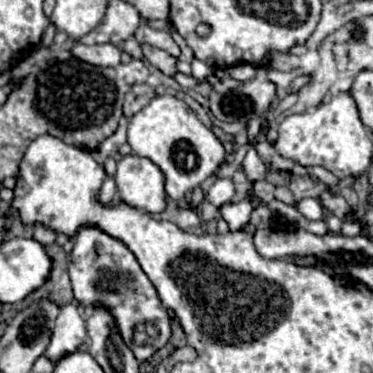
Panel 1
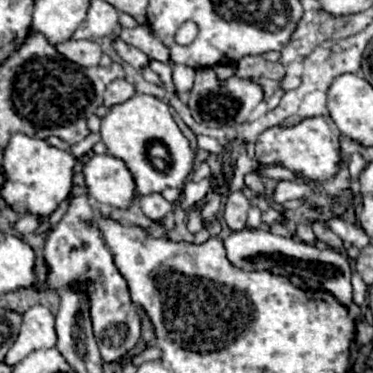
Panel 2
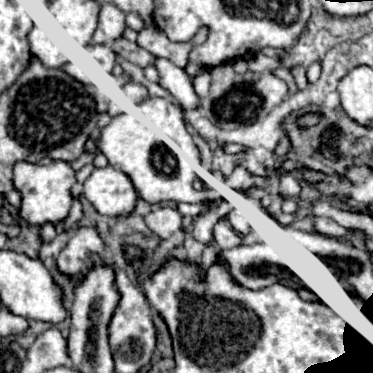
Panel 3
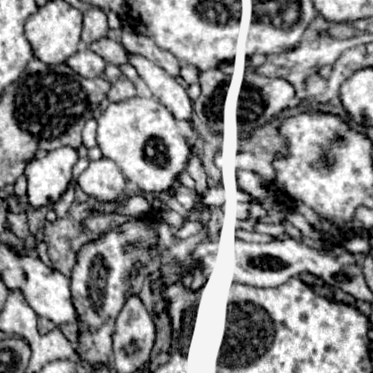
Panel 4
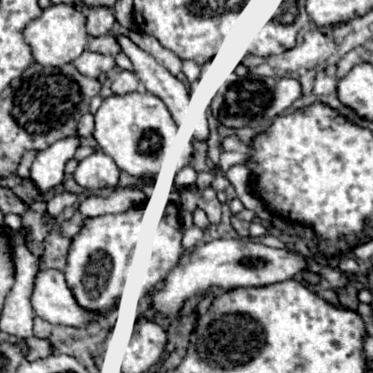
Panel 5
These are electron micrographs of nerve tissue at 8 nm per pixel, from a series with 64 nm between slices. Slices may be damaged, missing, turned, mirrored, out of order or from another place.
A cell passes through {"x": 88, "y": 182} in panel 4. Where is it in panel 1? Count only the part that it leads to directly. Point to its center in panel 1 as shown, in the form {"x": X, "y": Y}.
{"x": 141, "y": 183}

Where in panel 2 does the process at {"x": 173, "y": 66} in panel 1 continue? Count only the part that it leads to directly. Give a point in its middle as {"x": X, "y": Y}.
{"x": 132, "y": 55}

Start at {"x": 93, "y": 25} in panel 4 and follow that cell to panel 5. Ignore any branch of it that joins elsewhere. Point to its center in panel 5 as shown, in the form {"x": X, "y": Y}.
{"x": 100, "y": 21}

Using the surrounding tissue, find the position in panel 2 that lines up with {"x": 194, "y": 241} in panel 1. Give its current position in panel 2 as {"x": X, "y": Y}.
{"x": 167, "y": 245}

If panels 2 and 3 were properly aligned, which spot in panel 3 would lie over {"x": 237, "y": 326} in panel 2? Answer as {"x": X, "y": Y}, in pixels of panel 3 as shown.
{"x": 247, "y": 339}

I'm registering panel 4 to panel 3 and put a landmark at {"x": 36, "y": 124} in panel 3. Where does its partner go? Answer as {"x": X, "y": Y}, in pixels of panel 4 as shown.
{"x": 42, "y": 114}

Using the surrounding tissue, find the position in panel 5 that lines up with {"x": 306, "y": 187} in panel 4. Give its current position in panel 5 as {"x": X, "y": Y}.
{"x": 306, "y": 188}

